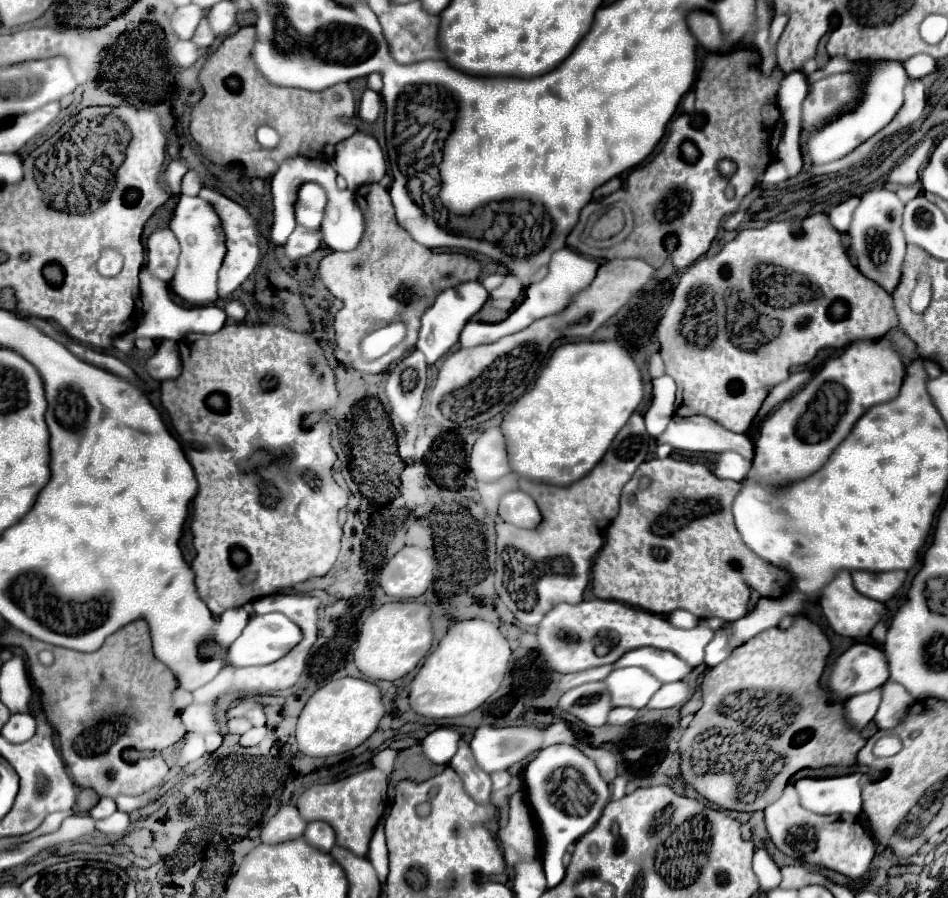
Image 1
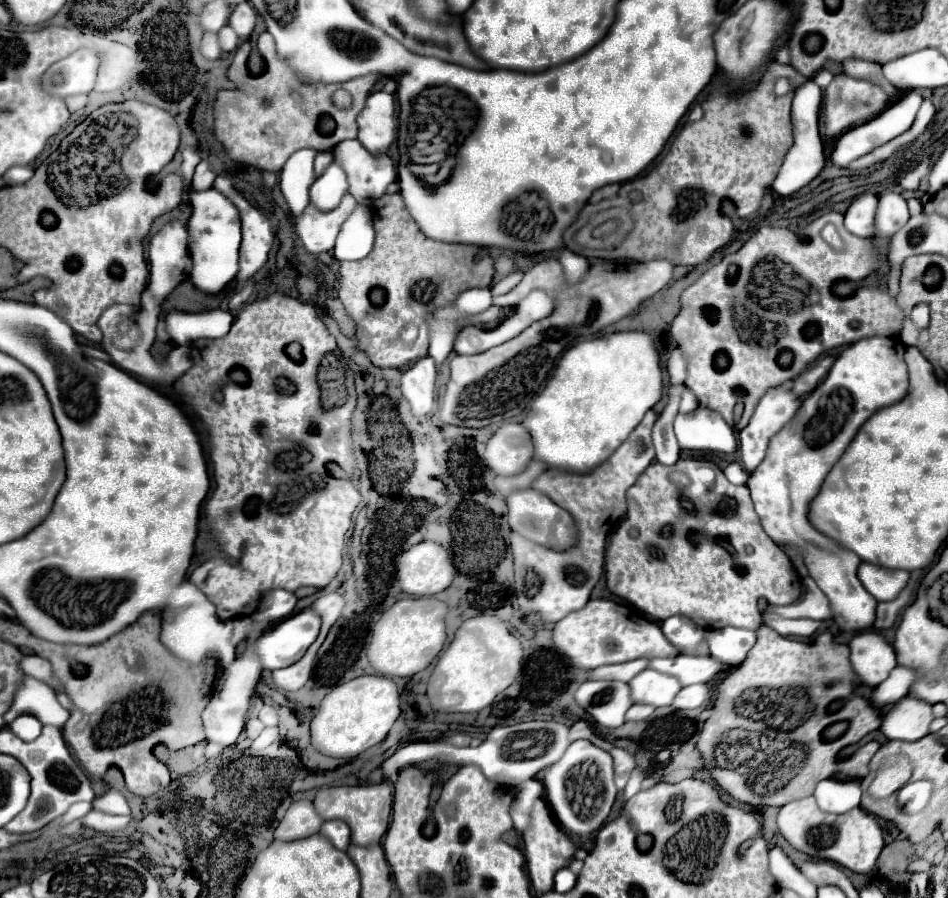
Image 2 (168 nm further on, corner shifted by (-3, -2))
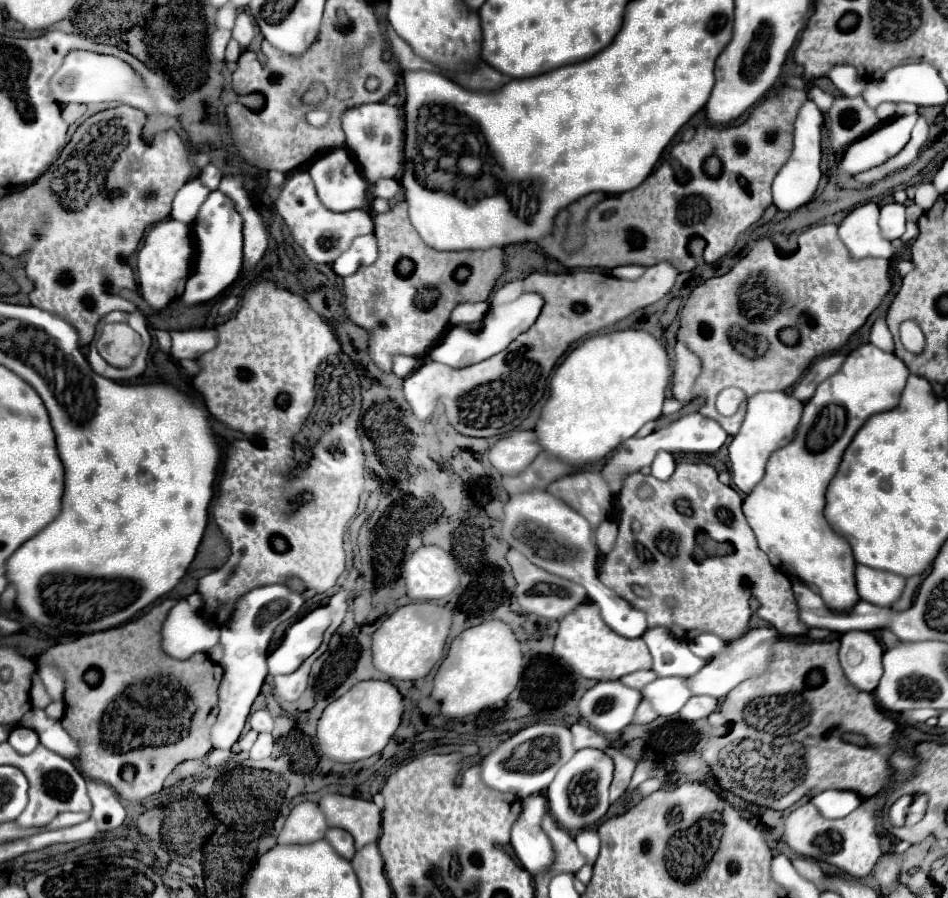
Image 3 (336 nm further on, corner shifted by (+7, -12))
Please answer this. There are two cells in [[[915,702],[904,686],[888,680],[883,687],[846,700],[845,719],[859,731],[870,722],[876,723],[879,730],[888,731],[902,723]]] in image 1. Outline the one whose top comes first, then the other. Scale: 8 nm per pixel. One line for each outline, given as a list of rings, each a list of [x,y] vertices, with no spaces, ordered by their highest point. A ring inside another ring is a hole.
[[[888,680],[882,687],[881,703],[873,723],[876,723],[879,730],[894,729],[902,723],[915,702],[904,686]]]
[[[882,687],[866,693],[853,695],[844,703],[845,719],[849,726],[855,727],[856,730],[861,730],[873,722],[874,716],[877,713],[881,703]]]

